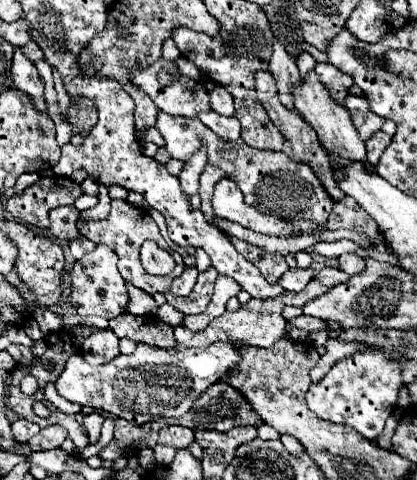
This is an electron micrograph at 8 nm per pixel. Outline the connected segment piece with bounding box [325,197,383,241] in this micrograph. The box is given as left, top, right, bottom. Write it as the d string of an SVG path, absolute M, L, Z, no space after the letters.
M343 197L341 203L335 203L325 229L341 229L341 227L359 229L359 231L367 233L369 239L383 241L383 235L381 235L377 223L367 215L365 209L361 209L357 205L357 201L353 197Z

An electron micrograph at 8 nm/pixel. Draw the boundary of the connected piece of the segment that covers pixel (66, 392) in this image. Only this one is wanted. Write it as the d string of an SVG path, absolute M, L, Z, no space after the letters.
M139 343L135 353L117 355L111 363L99 367L91 367L79 353L67 359L63 373L55 381L55 389L67 401L107 411L133 425L157 421L157 417L181 417L207 387L225 377L225 373L241 361L243 347L245 343L213 343L207 349L159 349Z

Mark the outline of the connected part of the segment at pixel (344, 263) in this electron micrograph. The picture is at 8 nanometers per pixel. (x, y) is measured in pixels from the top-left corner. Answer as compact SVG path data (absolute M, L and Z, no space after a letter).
M347 253L347 257L337 257L337 269L345 271L347 275L355 275L365 267L365 261L357 257L355 253Z

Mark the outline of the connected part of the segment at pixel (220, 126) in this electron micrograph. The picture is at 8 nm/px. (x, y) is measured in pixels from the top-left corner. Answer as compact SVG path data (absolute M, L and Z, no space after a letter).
M207 111L199 115L201 123L205 123L207 127L211 127L211 131L227 141L237 141L239 139L239 121L235 117L223 117L215 111Z

